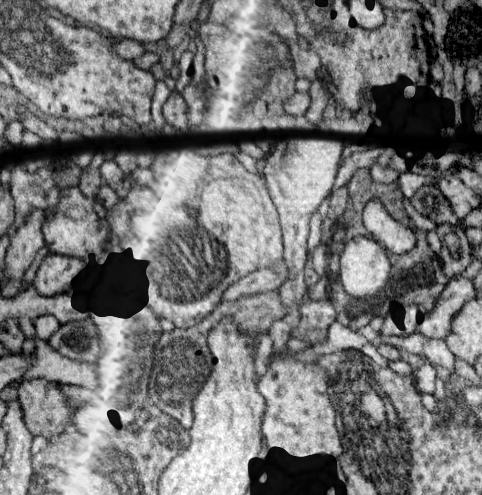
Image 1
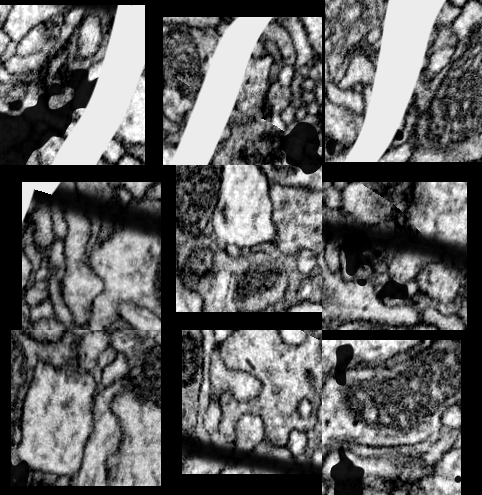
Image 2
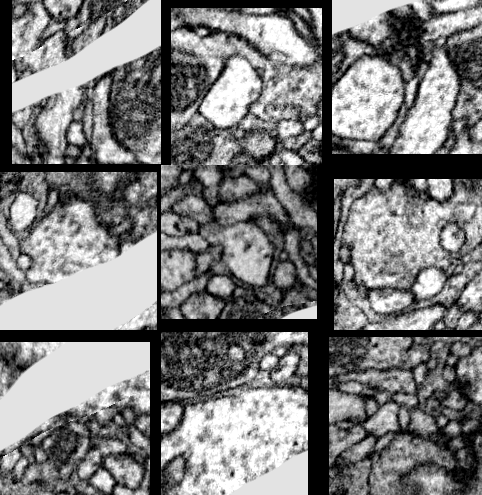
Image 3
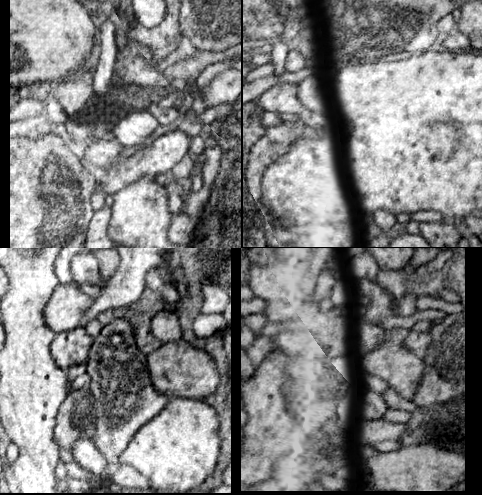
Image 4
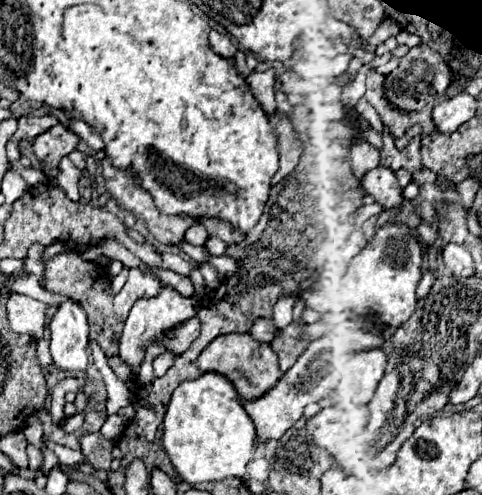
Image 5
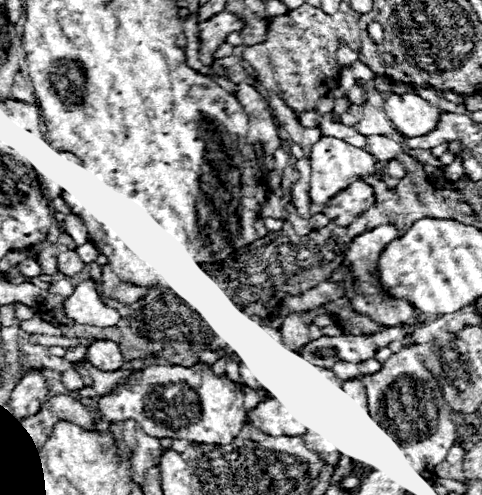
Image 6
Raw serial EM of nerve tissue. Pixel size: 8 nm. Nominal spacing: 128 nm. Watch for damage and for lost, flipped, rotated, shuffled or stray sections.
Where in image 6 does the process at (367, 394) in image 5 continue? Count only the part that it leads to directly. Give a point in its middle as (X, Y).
(275, 415)

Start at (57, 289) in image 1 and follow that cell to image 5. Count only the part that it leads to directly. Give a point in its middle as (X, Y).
(49, 147)

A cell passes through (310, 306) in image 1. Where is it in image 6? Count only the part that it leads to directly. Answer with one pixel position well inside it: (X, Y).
(363, 287)

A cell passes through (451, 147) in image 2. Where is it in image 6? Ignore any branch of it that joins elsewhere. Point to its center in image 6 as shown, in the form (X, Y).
(323, 352)

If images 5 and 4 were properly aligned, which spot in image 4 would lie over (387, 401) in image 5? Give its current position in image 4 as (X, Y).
(44, 310)

